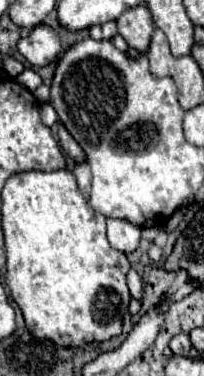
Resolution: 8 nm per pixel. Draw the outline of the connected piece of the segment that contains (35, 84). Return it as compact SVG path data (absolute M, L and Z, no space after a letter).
M26 68L20 75L16 77L16 81L33 92L42 84L41 77L31 69Z

